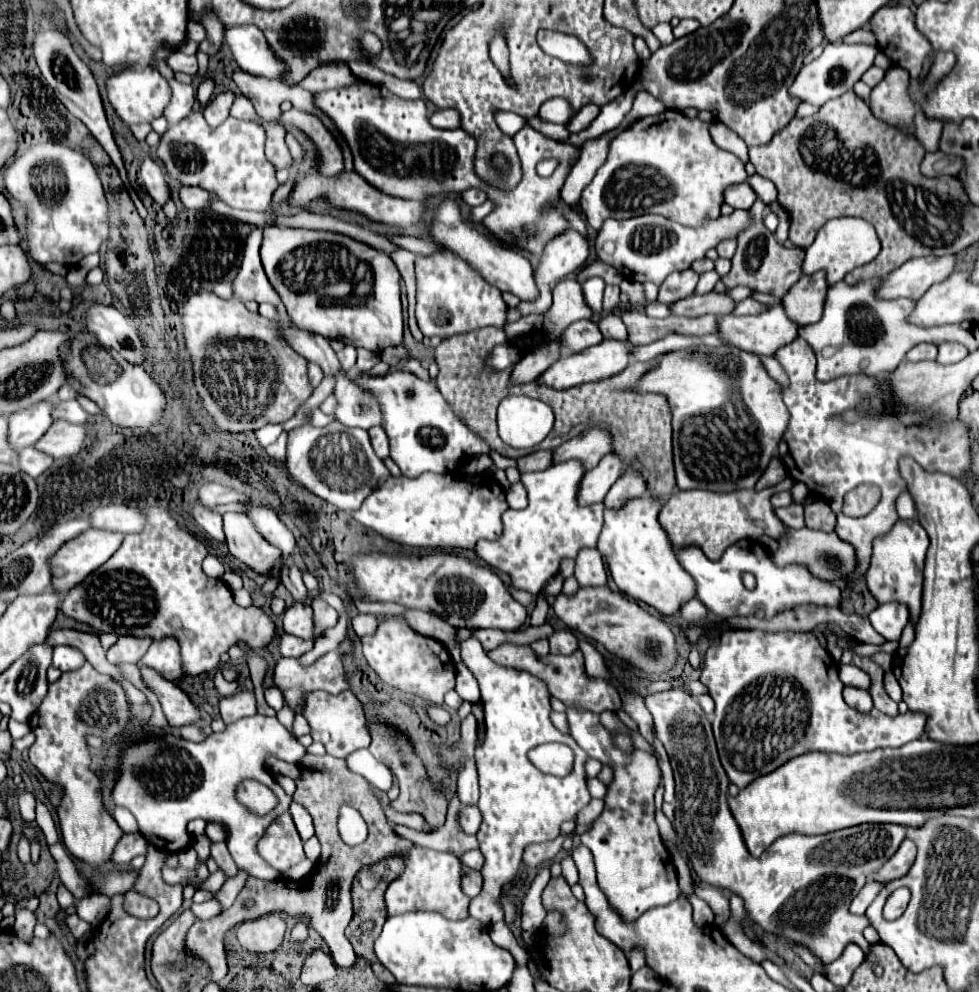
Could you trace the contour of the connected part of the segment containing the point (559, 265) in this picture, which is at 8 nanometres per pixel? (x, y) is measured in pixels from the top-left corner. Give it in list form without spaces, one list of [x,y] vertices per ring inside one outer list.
[[[567,229],[567,231],[563,231],[561,235],[553,237],[553,239],[545,245],[543,255],[539,257],[539,265],[537,265],[537,269],[535,269],[535,283],[537,283],[537,289],[539,289],[539,297],[533,299],[533,301],[523,301],[523,303],[519,303],[517,309],[519,309],[523,315],[529,315],[529,313],[539,313],[539,315],[543,315],[543,313],[547,313],[549,307],[551,307],[551,289],[553,289],[553,285],[555,285],[557,281],[561,281],[561,279],[565,279],[565,277],[577,273],[577,271],[585,265],[587,257],[589,257],[589,243],[587,243],[587,239],[585,239],[579,231]]]

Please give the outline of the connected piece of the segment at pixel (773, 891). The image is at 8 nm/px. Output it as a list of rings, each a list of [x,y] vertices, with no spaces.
[[[671,689],[649,695],[647,709],[653,715],[655,733],[665,745],[675,773],[677,809],[673,827],[699,879],[741,895],[747,913],[757,925],[777,933],[781,939],[801,941],[801,945],[813,947],[813,953],[823,963],[833,963],[849,943],[859,945],[865,956],[869,955],[871,945],[863,937],[869,920],[865,915],[851,915],[847,909],[867,879],[895,855],[907,829],[891,823],[855,825],[823,835],[823,845],[821,835],[789,833],[777,839],[757,859],[747,851],[743,835],[729,811],[729,779],[719,763],[711,723],[699,703],[685,689]]]

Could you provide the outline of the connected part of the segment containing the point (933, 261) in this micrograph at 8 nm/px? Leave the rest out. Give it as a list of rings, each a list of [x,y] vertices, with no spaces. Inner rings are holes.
[[[955,255],[909,259],[883,279],[879,295],[883,299],[895,297],[921,299],[933,283],[945,281],[955,271],[955,261],[957,261]]]

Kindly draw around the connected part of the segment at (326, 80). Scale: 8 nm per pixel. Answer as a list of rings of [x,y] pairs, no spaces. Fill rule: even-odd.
[[[335,62],[314,69],[311,75],[307,75],[299,83],[301,83],[299,87],[317,93],[317,91],[327,91],[327,89],[343,89],[343,87],[359,85],[361,81],[351,73],[346,63]]]

